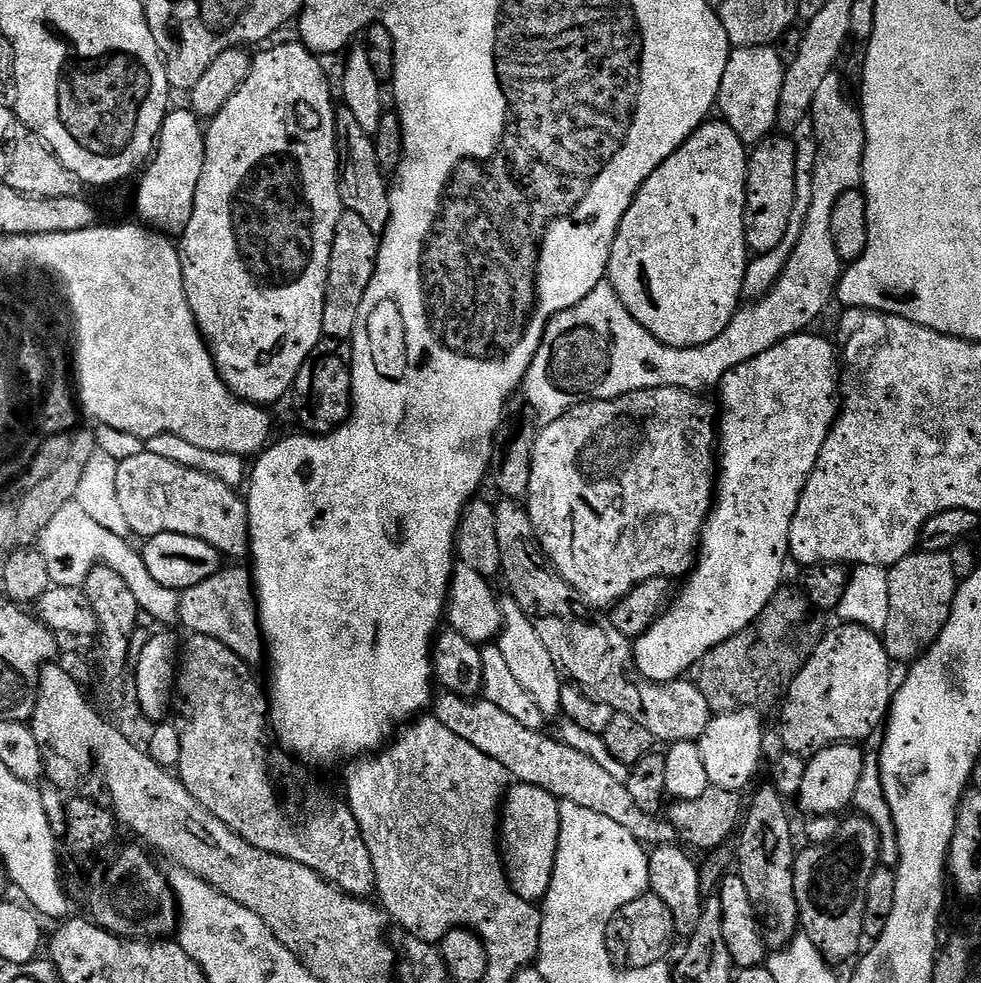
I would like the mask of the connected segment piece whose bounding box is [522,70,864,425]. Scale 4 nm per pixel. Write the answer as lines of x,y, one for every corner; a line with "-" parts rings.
836,70
826,74
826,82
819,87
818,94
814,94
810,119
814,126
818,154
814,162
810,214
806,214
798,246
794,246
778,282
774,282
770,291
752,302
749,308
741,307
726,330
710,346
699,348
671,348
658,342
658,338
654,338
654,334
645,330
633,318
630,310
626,310
612,285
602,282
577,304
549,320
542,342
524,376
522,392
528,395
533,408
531,411
541,425
562,418
571,408
583,404
585,400
613,400
647,388
704,390
707,384
715,385
729,368
737,368
742,362
761,356
775,344
781,344
787,336
797,335
813,327
811,324
823,314
824,307
834,300
842,275
842,261
834,246
834,234
830,234
830,214
834,214
834,202
838,202
844,192
859,189
864,175
864,123
859,107
844,97
844,84
839,78
839,71

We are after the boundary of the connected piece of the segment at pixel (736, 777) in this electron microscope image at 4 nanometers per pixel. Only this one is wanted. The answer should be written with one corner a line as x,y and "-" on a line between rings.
756,708
713,715
698,741
711,787
743,793
744,787
755,778
760,768
760,755
764,752
764,720
759,715
763,716

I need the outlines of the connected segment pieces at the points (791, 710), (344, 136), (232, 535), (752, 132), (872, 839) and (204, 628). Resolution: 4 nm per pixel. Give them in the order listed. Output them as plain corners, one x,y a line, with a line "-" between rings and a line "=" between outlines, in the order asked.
841,623
840,628
825,631
820,638
820,644
814,650
814,654
802,666
802,670
794,678
794,682
788,687
786,699
783,701
784,713
780,716
780,740
784,743
782,746
784,752
792,752
795,756
807,757
809,754
821,752
823,748
829,748
831,744
847,744
849,742
864,742
867,736
872,736
881,731
882,725
887,721
889,711
892,707
892,697
894,695
894,680
892,684
892,667
894,661
889,656
884,640
881,639
873,629
863,628
860,624
845,624
=
343,106
336,110
336,143
342,161
339,197
345,211
358,214
369,228
382,230
389,218
388,180
379,167
373,137
354,122
354,114
=
145,451
137,457
119,461
117,466
118,499
132,534
141,538
158,534
186,534
210,542
221,557
245,556
250,552
248,505
237,489
205,472
158,458
=
767,44
753,48
733,47
729,51
726,70
722,74
718,112
745,146
759,144
777,127
776,115
785,67
774,48
=
863,826
856,832
856,841
845,848
837,846
808,846
808,849
797,851
794,874
794,886
796,887
796,901
800,911
800,923
803,935
818,946
818,950
824,955
824,959
833,966
841,966
847,960
855,961
861,955
860,939
865,939
864,915
868,905
868,883
872,880
872,874
878,867
876,859
880,856
881,833
871,826
=
225,567
215,572
206,582
183,589
180,599
179,623
189,628
189,633
209,636
223,642
250,666
266,656
266,641
260,626
260,613
254,591
254,576
244,568

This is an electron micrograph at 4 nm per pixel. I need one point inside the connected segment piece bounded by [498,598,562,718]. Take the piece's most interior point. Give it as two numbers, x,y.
529,661

